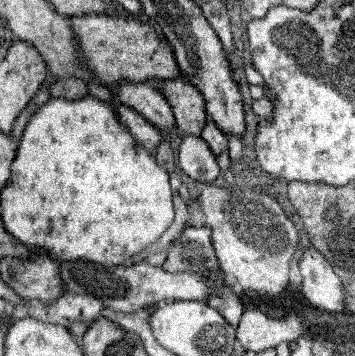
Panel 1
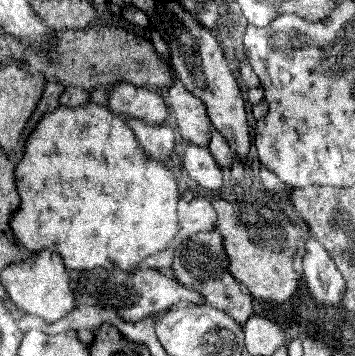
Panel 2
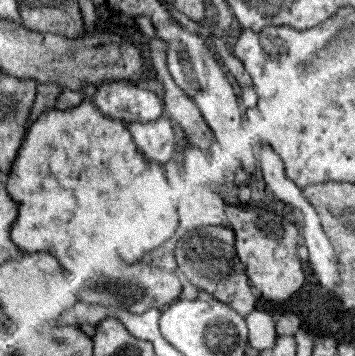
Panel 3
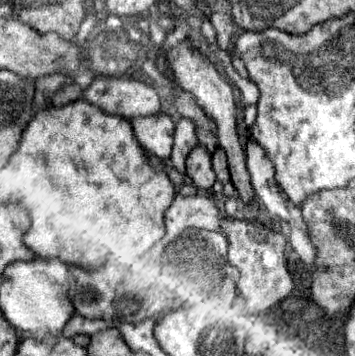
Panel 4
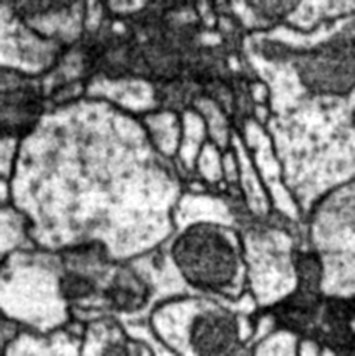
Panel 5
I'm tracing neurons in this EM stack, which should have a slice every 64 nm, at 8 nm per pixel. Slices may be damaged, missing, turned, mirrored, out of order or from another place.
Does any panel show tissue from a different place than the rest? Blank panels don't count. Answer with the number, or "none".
none

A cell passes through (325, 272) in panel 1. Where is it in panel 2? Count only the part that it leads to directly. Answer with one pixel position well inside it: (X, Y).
(327, 284)

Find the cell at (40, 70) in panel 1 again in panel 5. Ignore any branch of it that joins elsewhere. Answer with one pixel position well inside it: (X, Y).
(4, 106)

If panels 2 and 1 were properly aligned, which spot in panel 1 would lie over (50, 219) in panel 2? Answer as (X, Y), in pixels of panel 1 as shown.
(45, 208)

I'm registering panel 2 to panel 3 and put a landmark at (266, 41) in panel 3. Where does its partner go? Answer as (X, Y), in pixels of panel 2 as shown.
(271, 37)

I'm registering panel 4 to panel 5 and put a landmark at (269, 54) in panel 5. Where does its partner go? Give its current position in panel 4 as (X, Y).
(264, 57)

